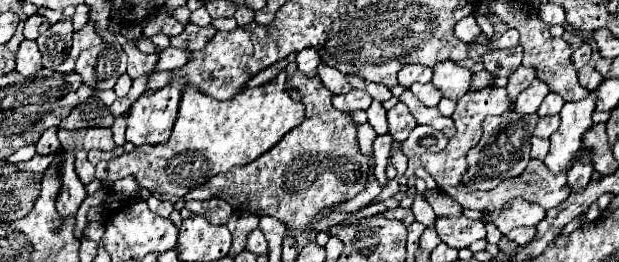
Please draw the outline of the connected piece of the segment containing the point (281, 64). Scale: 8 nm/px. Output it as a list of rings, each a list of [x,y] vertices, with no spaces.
[[[285,59],[285,61],[277,61],[273,67],[269,67],[269,69],[257,73],[257,77],[253,77],[253,81],[247,81],[247,87],[261,87],[261,85],[265,85],[265,83],[271,83],[271,81],[277,79],[277,75],[287,67],[287,63],[289,63],[287,59]]]

